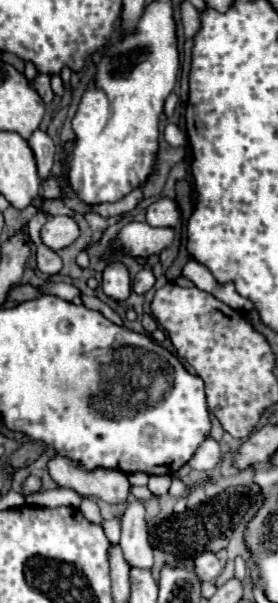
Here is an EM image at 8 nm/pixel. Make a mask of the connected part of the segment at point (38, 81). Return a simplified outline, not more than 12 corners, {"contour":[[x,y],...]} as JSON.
{"contour":[[40,74],[34,78],[34,88],[46,104],[54,98],[50,76]]}

